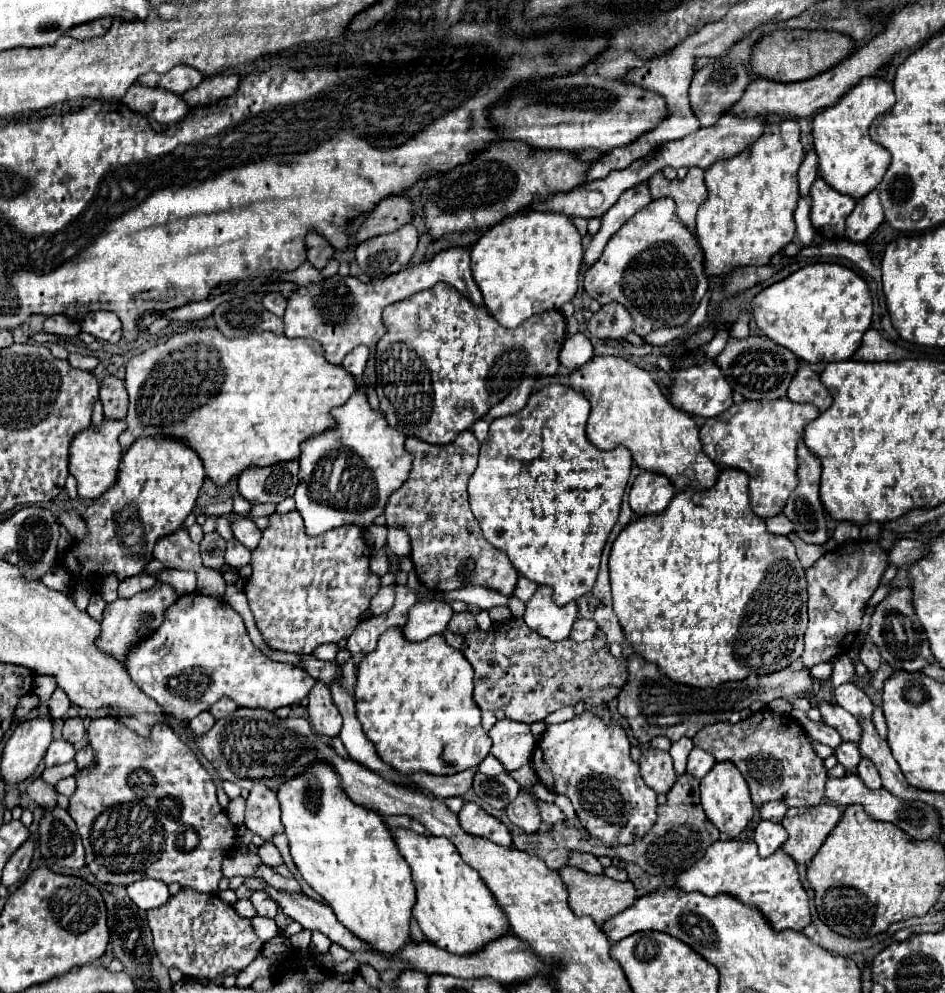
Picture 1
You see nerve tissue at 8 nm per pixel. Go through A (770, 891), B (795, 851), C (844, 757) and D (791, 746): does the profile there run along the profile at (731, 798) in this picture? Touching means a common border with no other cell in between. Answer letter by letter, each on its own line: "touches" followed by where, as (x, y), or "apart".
A: touches (729, 837)
B: apart
C: apart
D: touches (742, 775)

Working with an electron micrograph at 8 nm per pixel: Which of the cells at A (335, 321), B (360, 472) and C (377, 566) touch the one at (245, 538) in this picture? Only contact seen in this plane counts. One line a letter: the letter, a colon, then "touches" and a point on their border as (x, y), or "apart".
A: apart
B: apart
C: apart

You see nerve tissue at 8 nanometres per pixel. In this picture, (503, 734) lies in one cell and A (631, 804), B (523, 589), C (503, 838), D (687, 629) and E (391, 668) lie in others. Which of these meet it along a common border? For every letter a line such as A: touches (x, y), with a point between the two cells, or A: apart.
A: touches (533, 749)
B: apart
C: apart
D: apart
E: touches (491, 741)

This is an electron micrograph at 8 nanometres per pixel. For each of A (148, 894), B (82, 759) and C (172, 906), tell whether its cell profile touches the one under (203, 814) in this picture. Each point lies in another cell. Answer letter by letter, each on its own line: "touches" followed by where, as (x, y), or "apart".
A: touches (148, 877)
B: touches (92, 755)
C: touches (197, 891)

